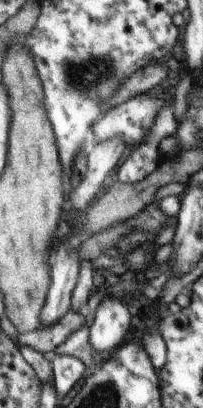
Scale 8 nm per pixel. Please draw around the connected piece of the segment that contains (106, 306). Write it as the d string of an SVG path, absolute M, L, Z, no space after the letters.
M105 294L98 303L88 328L88 342L92 351L101 356L110 354L123 344L129 335L129 310L122 297Z

